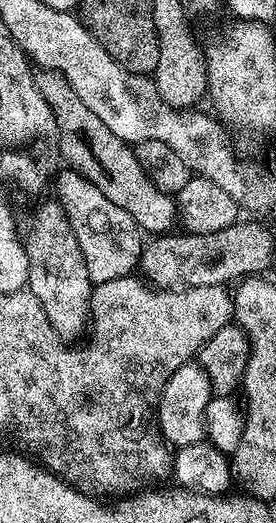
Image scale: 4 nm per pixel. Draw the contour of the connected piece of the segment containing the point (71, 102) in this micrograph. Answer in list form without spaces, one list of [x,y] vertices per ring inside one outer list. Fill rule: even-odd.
[[[47,69],[39,72],[37,79],[40,95],[44,95],[44,103],[48,103],[48,107],[52,107],[52,115],[56,115],[61,160],[69,168],[84,175],[88,183],[96,183],[96,187],[100,187],[100,191],[104,191],[104,196],[112,199],[116,207],[128,211],[128,215],[136,219],[139,229],[150,235],[169,234],[176,225],[175,198],[171,194],[161,193],[152,179],[148,179],[130,142],[112,135],[112,131],[104,127],[104,122],[85,105],[80,95],[76,95],[72,83],[64,75],[57,73],[55,69]]]

